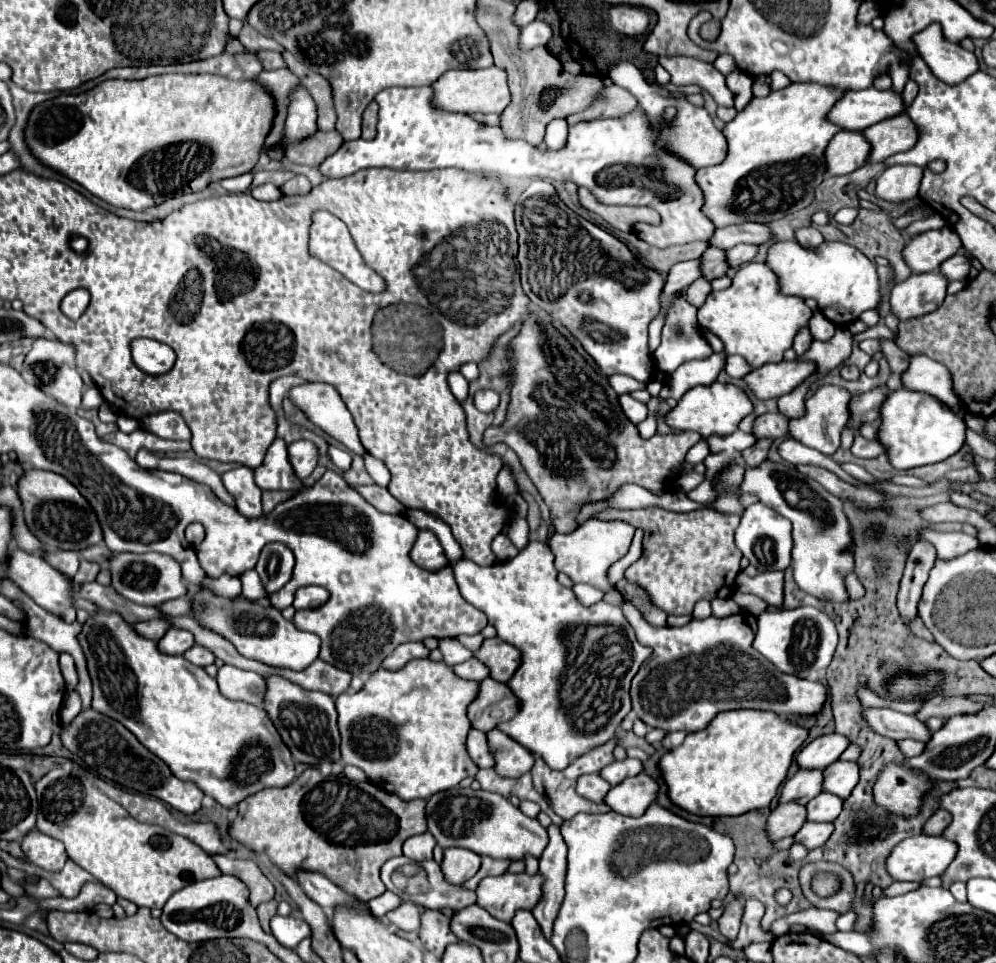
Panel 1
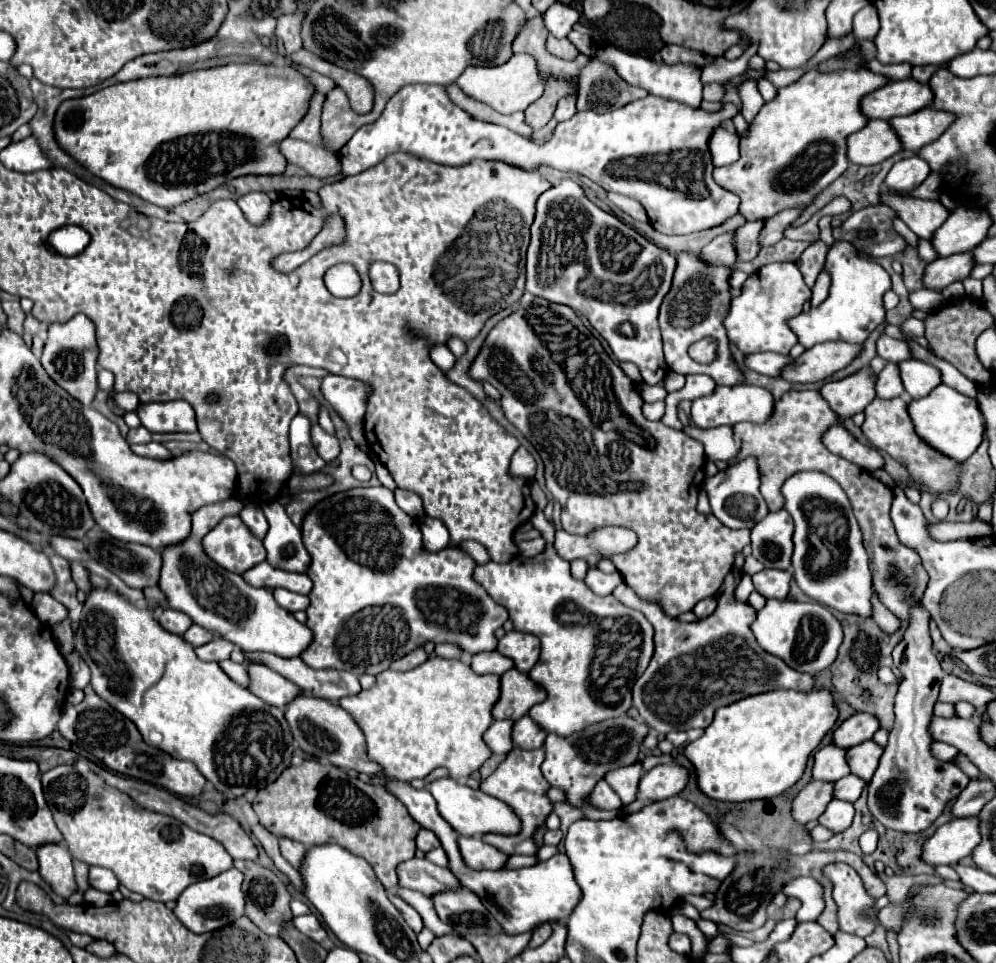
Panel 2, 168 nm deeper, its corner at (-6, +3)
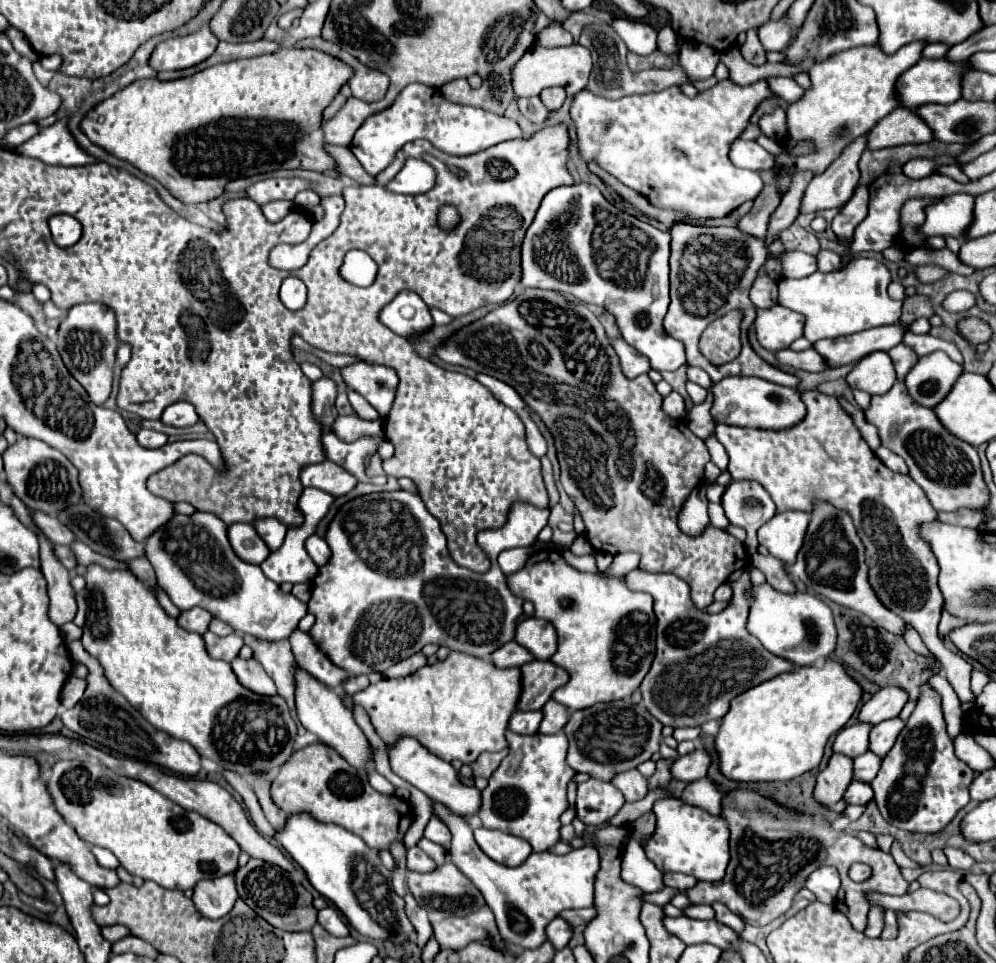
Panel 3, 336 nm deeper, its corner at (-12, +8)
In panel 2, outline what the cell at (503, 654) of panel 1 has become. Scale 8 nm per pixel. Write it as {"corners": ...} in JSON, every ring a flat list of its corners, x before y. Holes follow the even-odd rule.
{"corners":[[512,630,506,632,504,638,500,638,498,652,514,658,516,668,520,668,522,672,530,672,540,656,540,640,534,634]]}

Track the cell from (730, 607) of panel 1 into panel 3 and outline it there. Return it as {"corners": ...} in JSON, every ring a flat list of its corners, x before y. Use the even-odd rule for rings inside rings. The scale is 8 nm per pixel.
{"corners":[[730,481,722,495,722,507,732,525,746,529,746,551,756,555,756,531,776,515,776,505,770,495,758,485,758,481]]}

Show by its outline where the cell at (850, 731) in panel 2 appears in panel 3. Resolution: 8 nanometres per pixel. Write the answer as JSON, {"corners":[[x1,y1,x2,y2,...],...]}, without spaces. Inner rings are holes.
{"corners":[[898,687,880,689,868,703,862,705,862,709,858,713,858,721,878,725,886,719,894,719,894,717,898,717,898,713,906,705,906,701,908,701,908,695]]}

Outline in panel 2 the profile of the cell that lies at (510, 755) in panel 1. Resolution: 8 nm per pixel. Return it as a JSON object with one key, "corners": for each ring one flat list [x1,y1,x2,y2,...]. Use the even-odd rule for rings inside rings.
{"corners":[[524,716,514,724,514,732,512,732,514,742,524,748,524,750,534,750,534,748,542,748,546,732,540,730,540,726,530,718]]}

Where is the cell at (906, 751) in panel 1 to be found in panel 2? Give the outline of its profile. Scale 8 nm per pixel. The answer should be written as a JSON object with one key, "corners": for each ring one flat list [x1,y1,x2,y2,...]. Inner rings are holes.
{"corners":[[936,742,932,744,932,754,944,762,956,762,956,756,960,754,960,750,956,750,954,746,950,744,944,744,944,742]]}

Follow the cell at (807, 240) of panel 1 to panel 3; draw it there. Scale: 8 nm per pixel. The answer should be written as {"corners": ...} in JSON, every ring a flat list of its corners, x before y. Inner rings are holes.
{"corners":[[820,249,820,253,816,255,816,263,818,263,818,271,822,271,822,273,840,269,840,257,830,249]]}

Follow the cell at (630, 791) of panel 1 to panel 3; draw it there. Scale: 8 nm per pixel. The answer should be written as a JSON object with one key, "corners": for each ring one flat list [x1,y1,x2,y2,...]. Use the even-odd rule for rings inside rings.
{"corners":[[696,749,690,755,674,759,670,773,672,773,672,779,676,779,676,781,694,783,694,781,706,777,708,767,710,767,710,755,704,749]]}

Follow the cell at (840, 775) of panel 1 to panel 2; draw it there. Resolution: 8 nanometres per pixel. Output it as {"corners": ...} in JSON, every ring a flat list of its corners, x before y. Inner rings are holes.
{"corners":[[874,740,860,742,860,746,852,746,848,750,848,762,852,766,852,774,860,774,868,782,872,778,874,770,878,768,882,752,884,752,884,748,880,744,876,744]]}

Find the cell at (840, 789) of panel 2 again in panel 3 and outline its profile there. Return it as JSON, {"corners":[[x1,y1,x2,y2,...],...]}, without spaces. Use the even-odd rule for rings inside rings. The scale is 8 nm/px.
{"corners":[[866,751,862,757,856,757,854,759,854,777,852,777,852,781,872,783,872,779,876,777,876,773,880,769,880,763,882,763,882,759,876,757,870,751]]}

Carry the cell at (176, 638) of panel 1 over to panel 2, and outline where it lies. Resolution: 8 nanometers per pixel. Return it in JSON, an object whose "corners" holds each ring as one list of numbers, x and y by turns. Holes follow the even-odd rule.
{"corners":[[192,624,192,626,186,630,186,634,184,634,184,640,190,642,192,646,202,646,202,644,210,642,212,638,214,638,214,636,212,636,208,630,204,630,202,626,198,626,198,624]]}

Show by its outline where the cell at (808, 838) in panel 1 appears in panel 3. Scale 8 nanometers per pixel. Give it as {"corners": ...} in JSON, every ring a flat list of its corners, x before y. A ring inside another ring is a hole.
{"corners":[[854,781,848,785,846,793,844,793,844,801,846,805,866,805,870,799,872,799,872,787,868,783,860,783,860,781]]}

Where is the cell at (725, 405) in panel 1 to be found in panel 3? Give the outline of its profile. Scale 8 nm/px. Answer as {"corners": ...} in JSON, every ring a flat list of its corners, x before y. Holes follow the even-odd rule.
{"corners":[[726,377,714,383,710,391,714,397,710,415,716,423,756,429,786,429,802,421,802,417,806,415,806,407,796,389,782,387,758,377]]}

